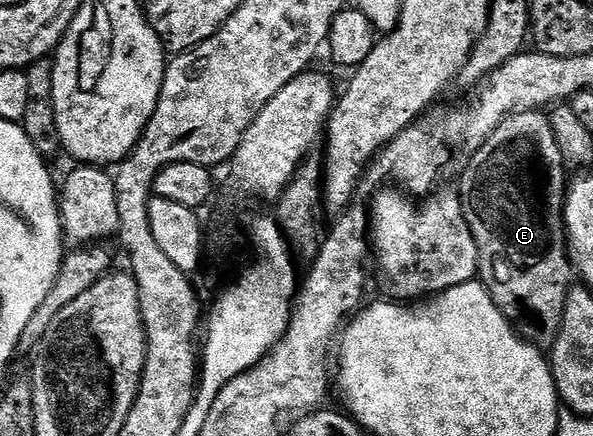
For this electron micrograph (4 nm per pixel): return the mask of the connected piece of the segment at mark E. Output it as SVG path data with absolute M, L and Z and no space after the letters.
M544 110L516 111L514 115L508 115L506 119L491 133L476 153L468 156L465 172L461 175L461 208L463 217L467 217L467 225L475 237L475 245L479 249L479 281L489 291L489 295L495 301L495 305L505 315L505 318L513 324L513 330L526 339L532 347L551 349L555 345L555 337L559 337L559 325L563 325L563 309L569 296L571 280L575 272L570 264L567 254L567 236L565 234L565 196L567 194L567 178L565 171L567 165L559 153L559 145L555 145L555 133L551 129L551 121Z

